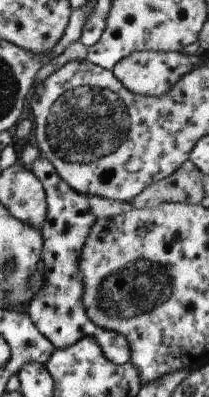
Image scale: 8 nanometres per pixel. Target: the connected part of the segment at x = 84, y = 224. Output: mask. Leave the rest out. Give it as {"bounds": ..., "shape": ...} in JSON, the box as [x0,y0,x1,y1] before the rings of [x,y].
{"bounds":[27,156,132,366],"shape":[[[42,156],[28,167],[43,184],[47,204],[47,213],[41,227],[44,239],[43,283],[28,305],[27,312],[31,321],[55,348],[68,348],[81,338],[94,337],[101,346],[103,355],[106,355],[109,361],[122,366],[130,361],[132,354],[127,338],[119,332],[95,325],[95,322],[89,319],[86,307],[83,305],[84,281],[80,272],[80,256],[97,219],[96,215],[91,213],[88,197],[63,181],[47,158]]]}

